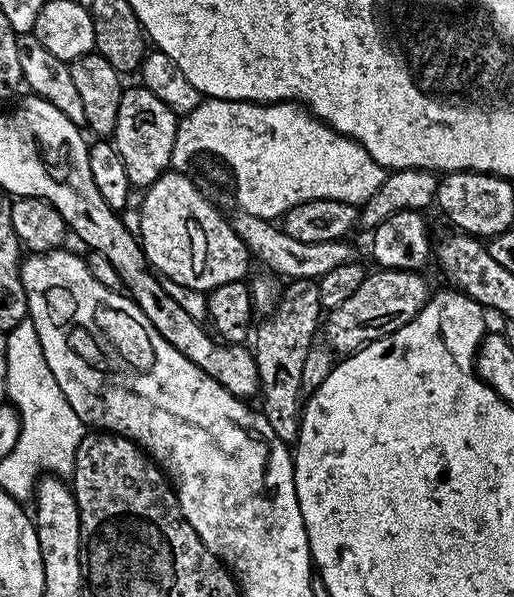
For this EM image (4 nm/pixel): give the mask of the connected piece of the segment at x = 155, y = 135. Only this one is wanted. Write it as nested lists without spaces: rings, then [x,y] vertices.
[[[146,87],[123,90],[112,142],[124,160],[124,169],[128,169],[128,181],[135,188],[152,186],[171,166],[179,122],[179,116],[174,114],[174,110],[164,105],[164,101],[160,101],[160,97],[156,97],[156,93]]]

